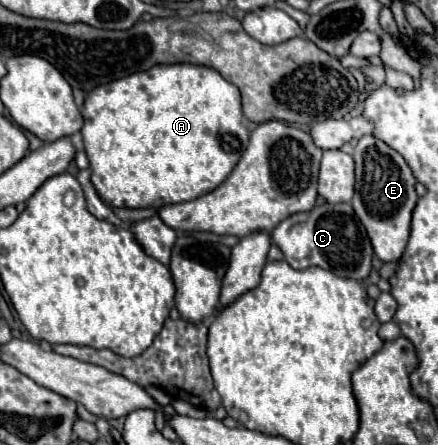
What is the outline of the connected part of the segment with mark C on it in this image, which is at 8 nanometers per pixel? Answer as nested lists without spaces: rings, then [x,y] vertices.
[[[323,203],[315,205],[307,213],[295,213],[271,231],[271,239],[275,245],[279,245],[285,261],[293,269],[307,269],[317,265],[339,277],[357,281],[365,279],[371,271],[373,247],[365,233],[365,227],[357,219],[349,203]]]

